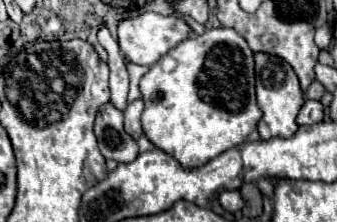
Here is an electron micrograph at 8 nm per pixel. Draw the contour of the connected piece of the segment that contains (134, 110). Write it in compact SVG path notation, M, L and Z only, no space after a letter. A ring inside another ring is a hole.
M141 99L129 103L127 109L125 109L125 131L133 139L139 139L139 137L145 135L143 127L141 127L141 113L143 113L143 101Z

